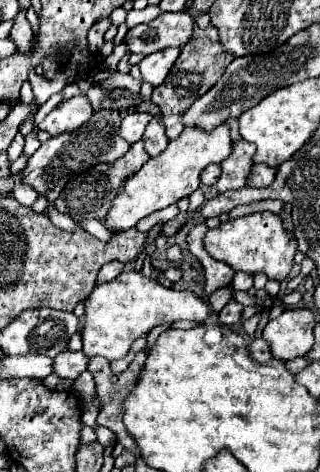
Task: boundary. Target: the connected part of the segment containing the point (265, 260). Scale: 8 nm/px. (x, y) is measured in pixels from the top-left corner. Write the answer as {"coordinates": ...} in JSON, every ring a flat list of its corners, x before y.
{"coordinates":[[270,211,244,215,240,219,230,219,228,223,222,223,216,229,210,229,206,233,204,247,214,259,220,259,230,267,234,267,234,271,246,271,252,275,262,271,270,275,270,279,274,281,282,281,288,275,288,271,294,265,292,261,294,253,298,251,296,241,292,241,282,227,280,215]]}

